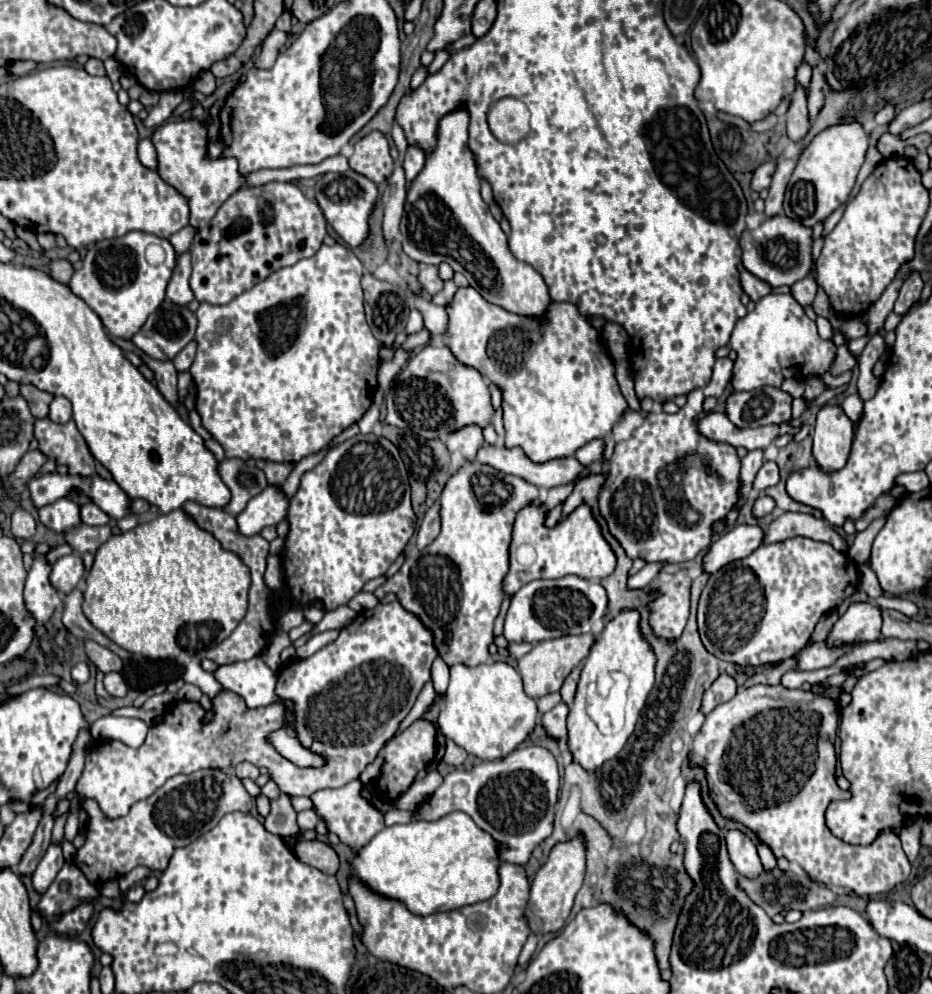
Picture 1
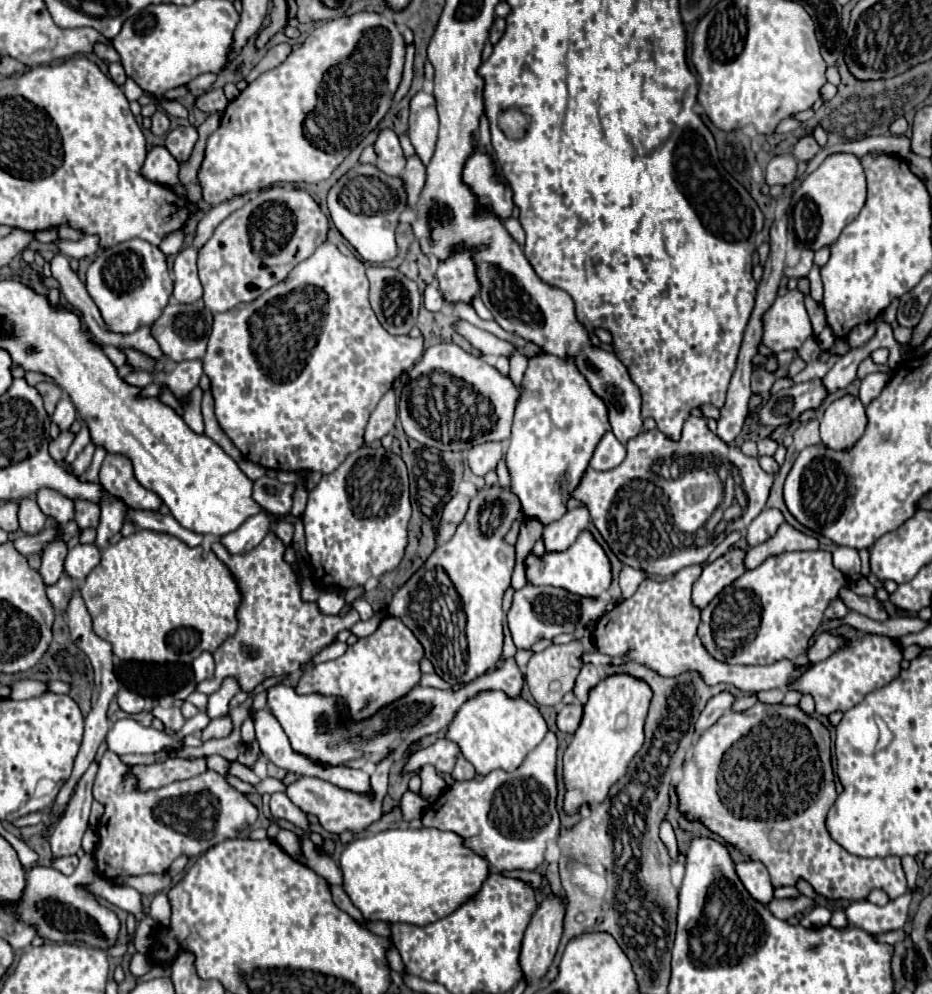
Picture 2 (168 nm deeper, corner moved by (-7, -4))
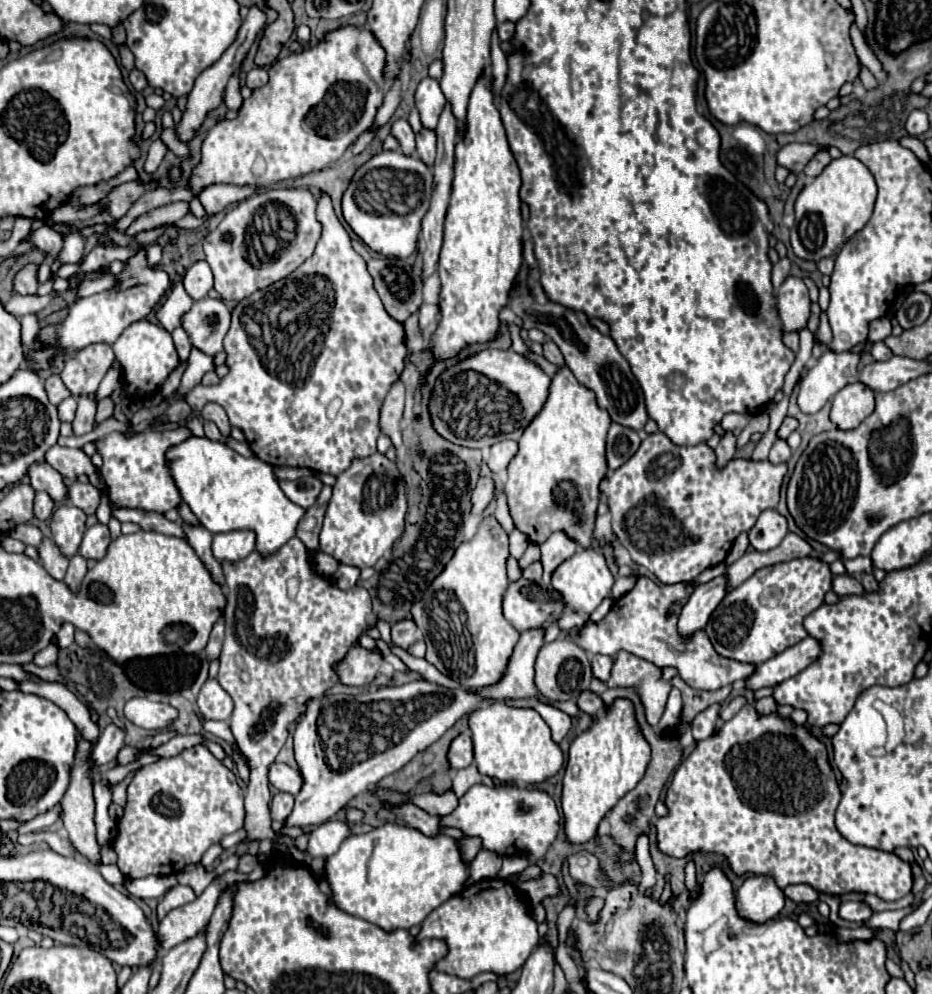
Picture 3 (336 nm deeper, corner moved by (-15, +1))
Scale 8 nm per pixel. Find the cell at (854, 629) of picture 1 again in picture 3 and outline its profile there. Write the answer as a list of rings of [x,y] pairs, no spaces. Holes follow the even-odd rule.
[[[807,636],[803,642],[783,650],[781,654],[769,658],[767,662],[759,664],[751,676],[745,678],[747,690],[759,690],[763,686],[777,686],[787,678],[799,674],[799,670],[807,668],[811,662],[819,658],[819,642]]]

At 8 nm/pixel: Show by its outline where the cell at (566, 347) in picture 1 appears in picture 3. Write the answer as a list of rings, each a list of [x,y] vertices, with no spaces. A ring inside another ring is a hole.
[[[565,366],[557,376],[553,376],[549,398],[543,410],[535,416],[535,422],[527,426],[519,440],[519,454],[511,460],[507,468],[507,482],[503,484],[503,492],[507,496],[509,514],[515,522],[515,528],[521,530],[529,542],[543,544],[553,532],[563,532],[569,540],[577,542],[581,548],[593,548],[593,532],[595,532],[595,516],[599,504],[599,484],[607,476],[607,458],[605,458],[605,438],[609,430],[611,418],[609,414],[597,406],[595,394],[585,386],[579,386],[571,370]]]

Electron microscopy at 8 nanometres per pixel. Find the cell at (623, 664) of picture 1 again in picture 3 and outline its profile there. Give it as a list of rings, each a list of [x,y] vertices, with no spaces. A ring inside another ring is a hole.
[[[615,700],[605,718],[595,720],[595,724],[577,736],[569,748],[561,794],[561,808],[565,816],[563,828],[567,842],[589,842],[597,834],[603,816],[643,778],[649,760],[651,748],[637,728],[633,704],[629,700]]]

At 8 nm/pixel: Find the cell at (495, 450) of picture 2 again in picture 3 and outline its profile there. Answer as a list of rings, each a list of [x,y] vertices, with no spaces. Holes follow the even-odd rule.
[[[513,440],[499,442],[499,444],[491,446],[489,456],[487,456],[487,466],[491,468],[493,474],[499,474],[509,466],[509,462],[515,458],[515,454],[517,454],[517,442],[513,442]]]

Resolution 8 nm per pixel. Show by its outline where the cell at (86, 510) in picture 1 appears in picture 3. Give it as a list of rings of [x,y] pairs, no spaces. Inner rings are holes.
[[[75,480],[69,486],[69,500],[73,506],[81,508],[85,514],[95,514],[99,506],[99,490],[91,482],[79,482]]]

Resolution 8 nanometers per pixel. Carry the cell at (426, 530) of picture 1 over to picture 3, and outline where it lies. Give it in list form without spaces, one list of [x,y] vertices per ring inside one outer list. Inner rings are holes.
[[[481,476],[477,486],[475,486],[475,490],[473,490],[473,496],[471,496],[471,500],[473,500],[473,514],[481,514],[491,504],[493,496],[495,496],[495,482],[493,482],[493,478]]]

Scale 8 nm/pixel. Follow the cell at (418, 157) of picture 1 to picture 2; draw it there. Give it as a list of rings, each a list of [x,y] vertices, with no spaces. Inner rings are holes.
[[[419,91],[411,99],[411,115],[409,115],[409,139],[415,147],[415,155],[423,165],[431,161],[435,153],[439,129],[435,95]]]

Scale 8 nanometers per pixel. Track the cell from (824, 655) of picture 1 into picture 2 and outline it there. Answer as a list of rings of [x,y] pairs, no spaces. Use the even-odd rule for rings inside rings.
[[[691,565],[663,581],[645,579],[633,597],[625,599],[619,607],[615,607],[611,615],[599,619],[593,633],[593,643],[597,651],[609,657],[623,657],[629,649],[631,659],[655,669],[663,677],[675,677],[683,671],[699,671],[707,685],[729,683],[745,693],[787,689],[809,669],[811,663],[799,667],[789,659],[781,659],[773,665],[729,665],[711,659],[711,655],[707,655],[707,649],[697,637],[699,609],[693,605],[691,599],[691,589],[699,575],[701,567]]]

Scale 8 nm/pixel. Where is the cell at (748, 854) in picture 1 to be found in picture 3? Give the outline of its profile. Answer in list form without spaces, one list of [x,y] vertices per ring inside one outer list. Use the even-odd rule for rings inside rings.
[[[749,876],[735,894],[735,906],[743,920],[763,924],[775,918],[785,904],[783,890],[775,886],[773,878]]]

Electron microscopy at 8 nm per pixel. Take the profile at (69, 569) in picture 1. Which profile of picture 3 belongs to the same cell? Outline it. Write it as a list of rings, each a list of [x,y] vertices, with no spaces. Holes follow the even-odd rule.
[[[95,524],[91,528],[87,528],[83,542],[79,546],[79,554],[83,554],[87,560],[89,558],[103,558],[103,554],[107,552],[107,546],[111,544],[111,536],[109,536],[109,528],[105,524]]]

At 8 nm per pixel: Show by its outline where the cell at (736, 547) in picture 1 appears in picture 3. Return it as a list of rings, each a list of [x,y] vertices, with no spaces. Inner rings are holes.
[[[725,576],[715,578],[715,582],[707,582],[703,586],[697,586],[685,606],[681,608],[677,630],[683,640],[689,640],[695,632],[705,630],[705,624],[711,616],[711,612],[719,606],[719,602],[725,598]]]

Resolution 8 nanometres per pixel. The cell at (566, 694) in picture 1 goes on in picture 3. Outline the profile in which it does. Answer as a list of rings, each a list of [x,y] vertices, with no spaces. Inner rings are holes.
[[[595,654],[593,656],[593,662],[591,662],[591,666],[593,666],[593,676],[597,676],[599,680],[603,680],[603,682],[607,682],[609,680],[609,676],[611,676],[611,668],[613,668],[613,656],[603,656],[603,654]]]

